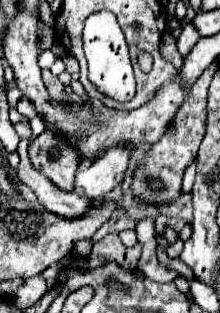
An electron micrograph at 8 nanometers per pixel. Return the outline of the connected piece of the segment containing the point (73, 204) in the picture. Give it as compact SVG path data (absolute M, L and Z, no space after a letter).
M22 138L16 150L20 156L20 163L16 170L20 181L38 196L38 202L48 212L54 212L64 218L82 216L90 208L90 200L80 198L76 192L58 190L58 186L54 186L54 182L50 182L50 178L46 178L44 174L38 174L38 170L33 169L28 157L29 143L28 139Z

